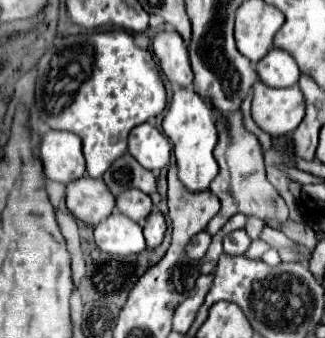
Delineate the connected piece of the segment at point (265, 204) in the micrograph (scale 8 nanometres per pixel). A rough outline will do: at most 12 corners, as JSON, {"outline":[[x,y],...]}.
{"outline":[[241,111],[217,117],[221,211],[287,221],[287,205],[265,177],[261,143]]}

